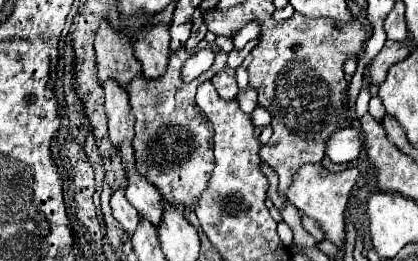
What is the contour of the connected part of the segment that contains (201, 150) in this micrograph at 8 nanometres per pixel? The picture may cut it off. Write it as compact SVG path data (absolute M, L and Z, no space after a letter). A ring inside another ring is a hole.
M199 42L193 50L177 50L171 54L167 72L159 80L147 80L141 74L129 84L129 104L137 118L135 122L135 138L133 138L133 152L135 152L135 170L149 178L153 186L161 192L161 196L171 202L177 210L195 210L201 198L201 192L207 188L211 172L213 172L213 124L199 114L195 104L195 92L199 84L213 78L215 72L227 66L227 54L215 42ZM201 48L211 48L215 52L213 66L203 72L193 82L183 82L181 70L183 64L197 54Z

